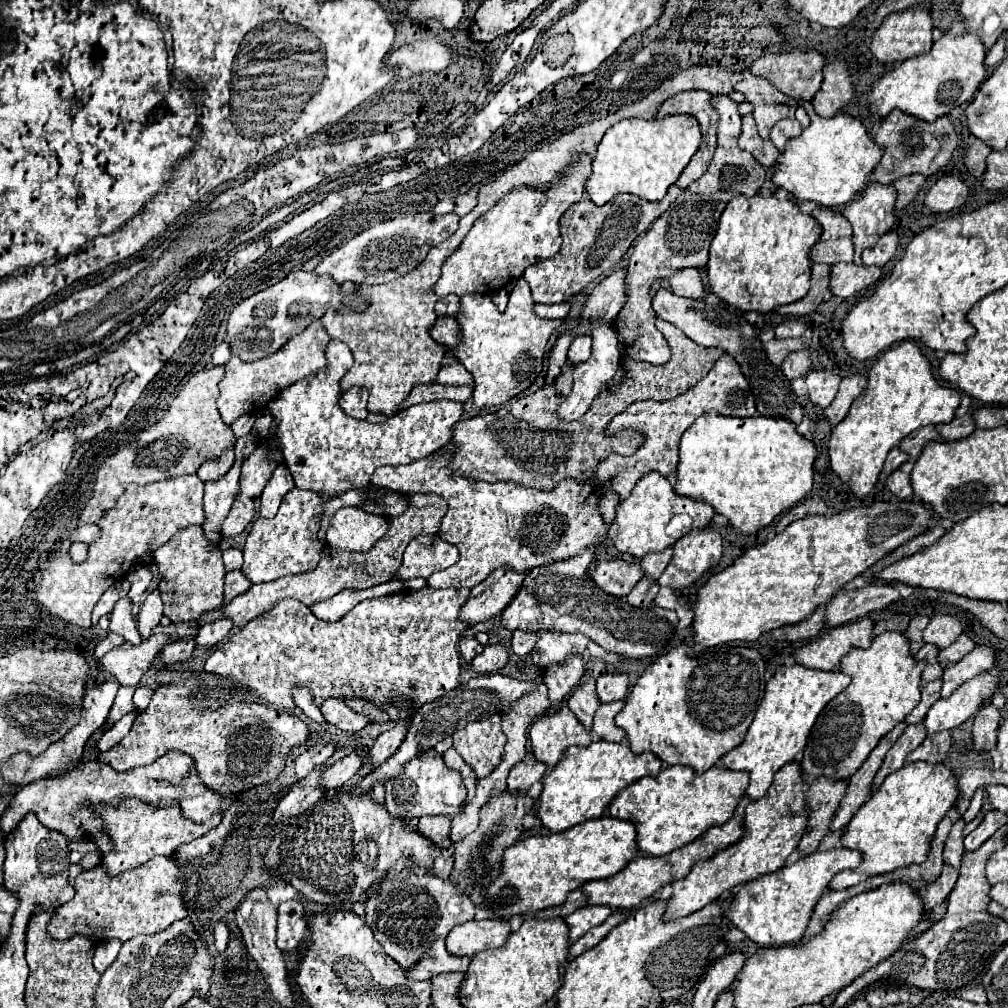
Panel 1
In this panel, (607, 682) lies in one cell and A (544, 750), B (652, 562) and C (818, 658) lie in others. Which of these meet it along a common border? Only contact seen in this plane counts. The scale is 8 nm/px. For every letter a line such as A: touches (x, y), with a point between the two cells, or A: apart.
A: apart
B: apart
C: apart

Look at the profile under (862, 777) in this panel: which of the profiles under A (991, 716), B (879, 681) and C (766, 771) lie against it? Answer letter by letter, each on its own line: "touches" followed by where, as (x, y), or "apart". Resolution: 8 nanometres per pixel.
A: apart
B: touches (875, 747)
C: apart

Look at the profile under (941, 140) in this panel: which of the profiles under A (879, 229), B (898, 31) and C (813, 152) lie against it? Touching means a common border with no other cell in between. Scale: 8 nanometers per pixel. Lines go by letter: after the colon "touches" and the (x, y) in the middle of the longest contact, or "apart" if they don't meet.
A: touches (882, 183)
B: apart
C: touches (880, 155)

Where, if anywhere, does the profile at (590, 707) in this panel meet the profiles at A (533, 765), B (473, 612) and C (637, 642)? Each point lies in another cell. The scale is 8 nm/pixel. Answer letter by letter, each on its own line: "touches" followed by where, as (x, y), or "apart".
A: apart
B: apart
C: apart

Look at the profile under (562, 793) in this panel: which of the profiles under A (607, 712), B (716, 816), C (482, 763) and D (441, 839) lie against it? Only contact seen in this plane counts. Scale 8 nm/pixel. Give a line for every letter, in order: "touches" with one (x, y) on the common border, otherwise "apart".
A: touches (608, 740)
B: touches (629, 785)
C: apart
D: apart

